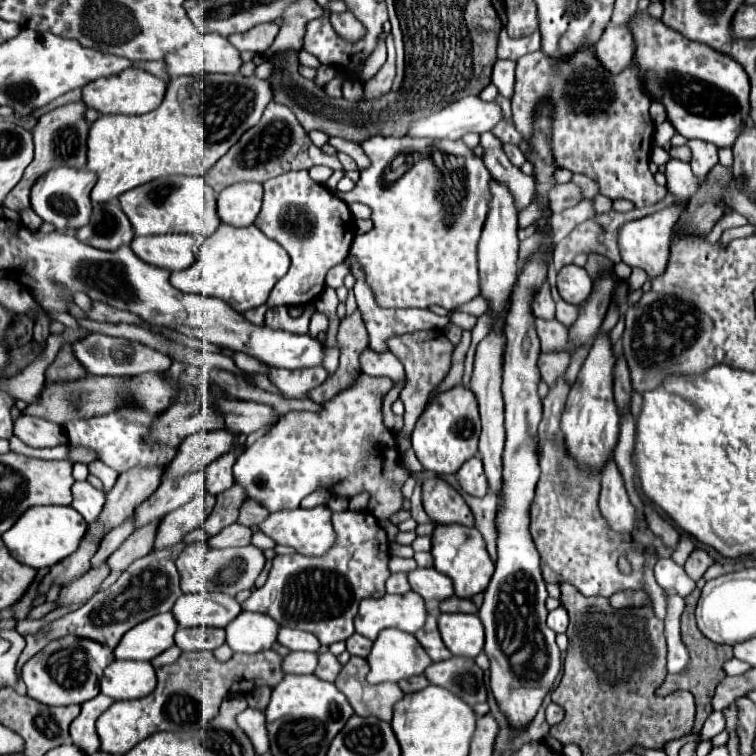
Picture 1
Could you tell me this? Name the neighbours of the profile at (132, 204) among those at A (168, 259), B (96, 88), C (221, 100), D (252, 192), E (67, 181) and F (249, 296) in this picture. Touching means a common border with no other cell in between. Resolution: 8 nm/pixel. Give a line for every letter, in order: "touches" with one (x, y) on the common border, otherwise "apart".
A: touches (164, 234)
B: apart
C: touches (161, 177)
D: touches (216, 208)
E: apart
F: touches (214, 231)

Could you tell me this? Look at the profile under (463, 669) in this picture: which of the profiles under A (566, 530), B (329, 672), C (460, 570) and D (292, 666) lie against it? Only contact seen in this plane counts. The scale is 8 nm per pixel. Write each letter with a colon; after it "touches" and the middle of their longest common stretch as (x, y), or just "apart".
A: apart
B: apart
C: apart
D: apart

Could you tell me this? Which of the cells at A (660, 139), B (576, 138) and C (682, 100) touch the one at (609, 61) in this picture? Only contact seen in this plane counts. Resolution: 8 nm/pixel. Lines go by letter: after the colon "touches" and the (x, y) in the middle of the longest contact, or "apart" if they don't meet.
A: apart
B: touches (605, 66)
C: touches (634, 40)

